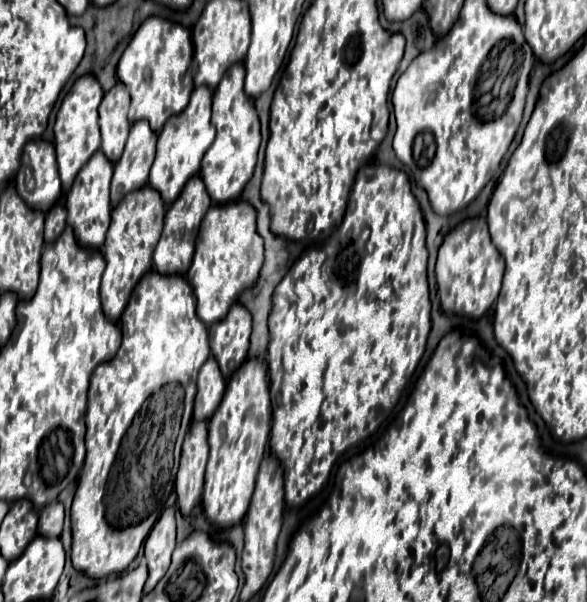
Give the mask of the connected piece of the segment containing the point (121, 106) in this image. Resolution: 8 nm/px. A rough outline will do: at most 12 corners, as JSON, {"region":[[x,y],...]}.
{"region":[[118,80],[100,102],[102,152],[116,162],[130,122],[128,88]]}

